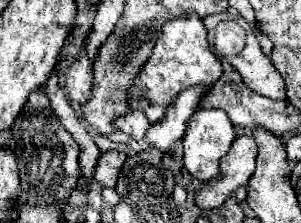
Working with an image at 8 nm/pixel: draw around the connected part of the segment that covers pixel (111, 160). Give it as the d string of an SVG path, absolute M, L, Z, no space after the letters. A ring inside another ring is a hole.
M110 150L110 152L104 152L96 164L96 172L94 172L94 178L102 184L102 186L114 186L116 184L116 178L118 178L118 172L120 172L120 166L124 164L126 160L126 154L124 152L118 152L118 150Z

